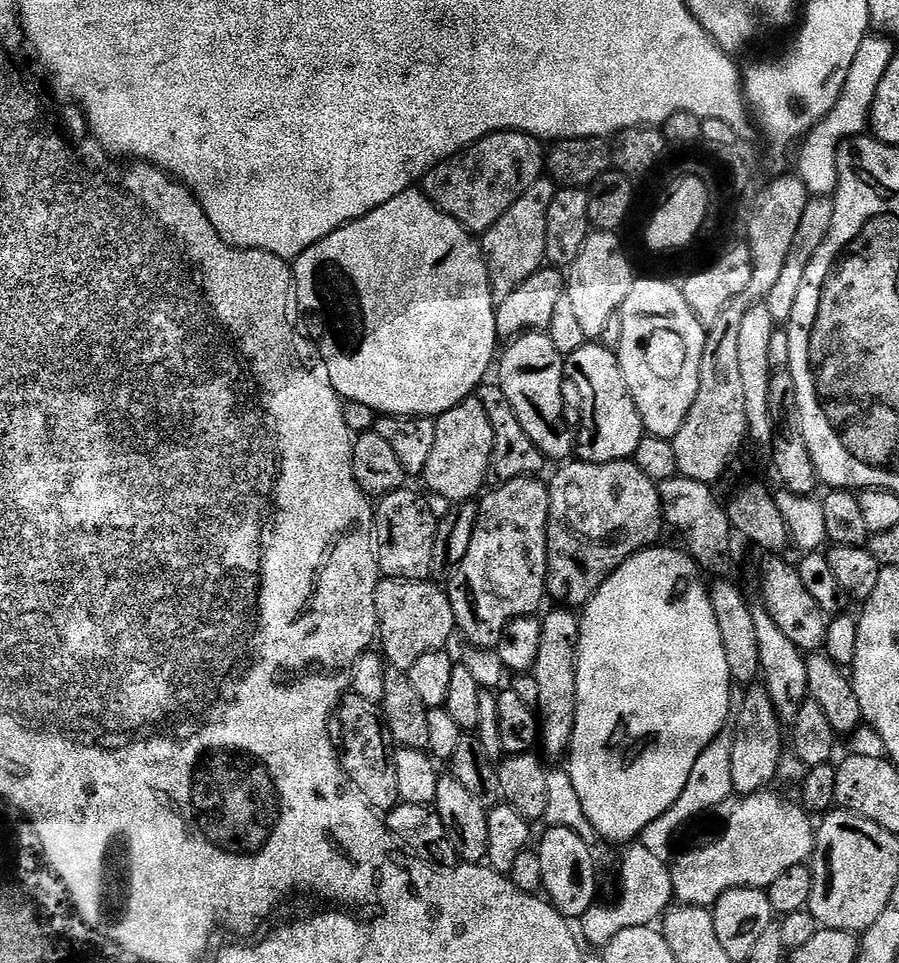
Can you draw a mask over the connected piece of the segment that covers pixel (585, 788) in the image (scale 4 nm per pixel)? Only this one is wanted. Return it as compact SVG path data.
M653 546L642 552L635 552L597 590L582 612L580 654L576 674L576 732L572 736L570 749L570 757L572 756L570 782L581 799L589 823L592 822L606 839L613 840L614 843L620 844L619 846L643 837L646 826L662 818L666 810L670 810L670 806L678 802L700 755L717 743L716 735L727 726L728 715L732 712L732 684L734 685L732 667L722 638L720 619L716 616L716 607L712 604L709 585L704 585L704 580L700 577L701 565L687 551L675 552L672 548L660 547Z

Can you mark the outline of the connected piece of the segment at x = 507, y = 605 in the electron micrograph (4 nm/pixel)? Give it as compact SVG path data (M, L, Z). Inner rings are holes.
M523 476L497 483L496 489L479 501L480 516L476 519L474 538L470 538L470 550L455 569L456 585L450 588L452 609L457 629L478 648L499 649L508 623L523 616L539 613L540 603L546 600L548 591L548 519L550 518L550 494L548 484L534 476Z

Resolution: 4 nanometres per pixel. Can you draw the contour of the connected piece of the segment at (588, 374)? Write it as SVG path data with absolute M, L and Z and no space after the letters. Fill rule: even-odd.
M585 342L578 351L571 353L570 360L576 363L577 370L592 387L592 404L596 407L596 441L592 444L591 463L605 464L635 457L645 441L646 427L640 411L636 409L619 355L613 349L611 352L603 348L600 342Z

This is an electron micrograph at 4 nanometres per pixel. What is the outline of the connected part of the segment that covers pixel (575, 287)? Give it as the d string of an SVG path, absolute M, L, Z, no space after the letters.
M593 231L566 272L566 294L573 299L578 320L582 322L582 330L588 338L600 338L611 326L612 319L613 322L617 319L634 283L632 264L618 237L620 236L615 231Z

